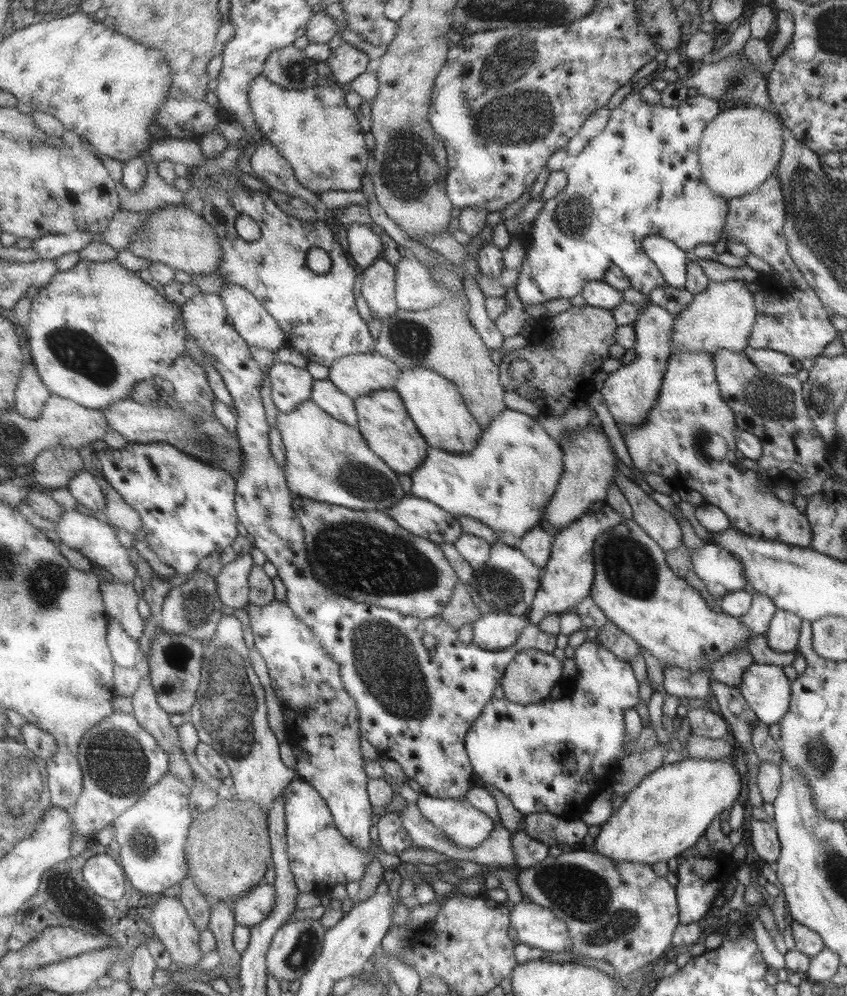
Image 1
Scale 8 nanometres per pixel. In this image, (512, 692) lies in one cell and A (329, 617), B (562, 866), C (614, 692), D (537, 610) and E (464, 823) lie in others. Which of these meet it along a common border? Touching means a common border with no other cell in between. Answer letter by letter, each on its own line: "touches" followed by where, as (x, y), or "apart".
A: touches (518, 652)
B: apart
C: touches (523, 704)
D: apart
E: apart

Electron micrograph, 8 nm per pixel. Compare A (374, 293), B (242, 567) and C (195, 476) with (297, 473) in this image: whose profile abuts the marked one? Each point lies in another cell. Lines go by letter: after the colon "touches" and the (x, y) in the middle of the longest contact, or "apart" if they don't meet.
A: apart
B: apart
C: apart

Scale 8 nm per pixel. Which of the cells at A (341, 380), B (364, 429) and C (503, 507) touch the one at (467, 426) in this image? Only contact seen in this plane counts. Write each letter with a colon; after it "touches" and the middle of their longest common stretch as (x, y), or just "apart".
A: touches (394, 379)
B: touches (410, 417)
C: touches (456, 452)

